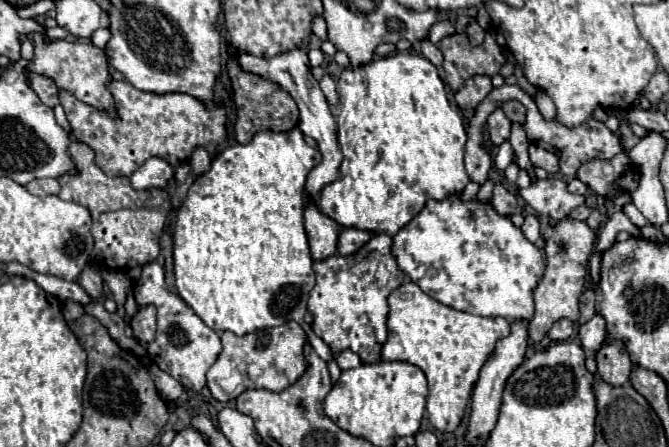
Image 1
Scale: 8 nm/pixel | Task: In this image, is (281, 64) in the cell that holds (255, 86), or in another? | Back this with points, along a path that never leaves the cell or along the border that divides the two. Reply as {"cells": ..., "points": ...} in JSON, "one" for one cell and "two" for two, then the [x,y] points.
{"cells":"two","points":[[230,57],[235,58],[238,65],[244,71],[259,75],[265,80],[275,83],[282,91],[285,91],[294,99],[299,109],[298,126]]}

